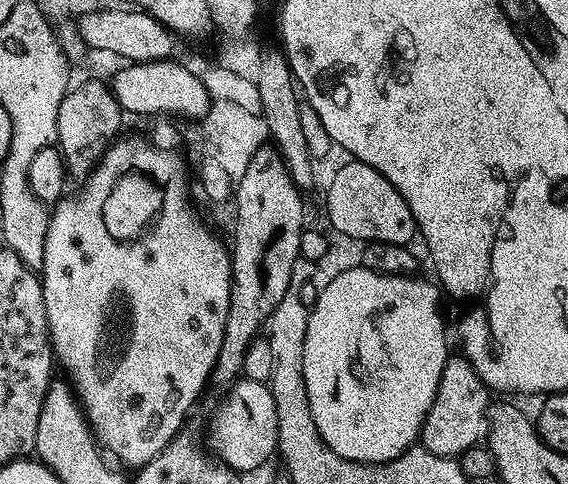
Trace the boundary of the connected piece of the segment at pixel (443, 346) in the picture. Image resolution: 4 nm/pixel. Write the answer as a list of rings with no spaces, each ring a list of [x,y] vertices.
[[[361,266],[346,268],[343,272],[336,273],[326,285],[324,283],[321,285],[318,301],[309,309],[308,334],[304,338],[304,366],[302,367],[304,386],[308,394],[310,413],[316,422],[316,430],[330,451],[340,458],[361,464],[386,464],[397,456],[403,456],[422,435],[422,423],[436,398],[436,390],[440,386],[440,378],[443,370],[446,369],[446,361],[452,349],[446,341],[446,320],[442,317],[443,293],[437,283],[429,284],[420,277],[421,275],[418,274],[389,276]]]

